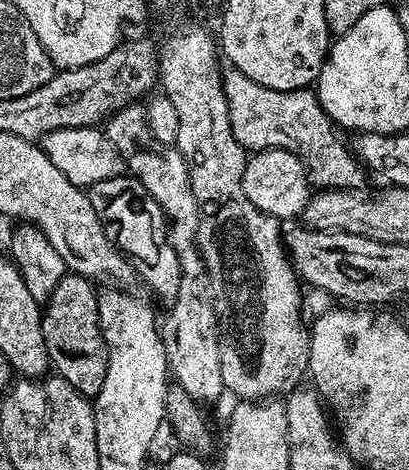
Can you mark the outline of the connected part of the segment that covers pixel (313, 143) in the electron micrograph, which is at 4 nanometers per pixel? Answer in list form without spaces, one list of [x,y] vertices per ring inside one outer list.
[[[234,69],[222,72],[223,92],[227,98],[227,104],[231,110],[231,132],[233,137],[248,152],[266,151],[268,147],[280,147],[291,151],[303,160],[307,169],[307,178],[315,189],[329,191],[354,191],[362,188],[363,183],[369,178],[368,172],[360,165],[354,154],[347,152],[347,147],[338,139],[337,128],[331,122],[331,118],[325,113],[318,94],[314,90],[302,91],[274,91],[265,89],[265,85],[257,85],[257,81],[249,81],[245,73]]]

